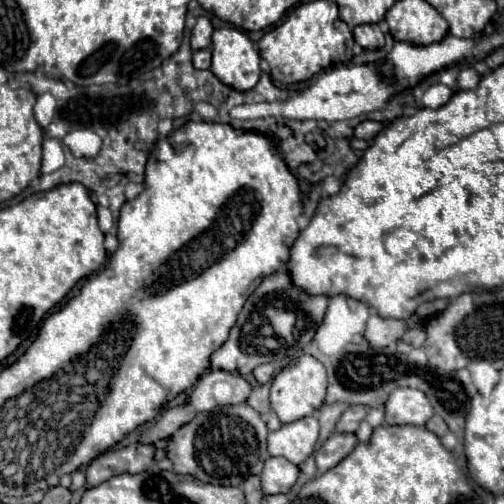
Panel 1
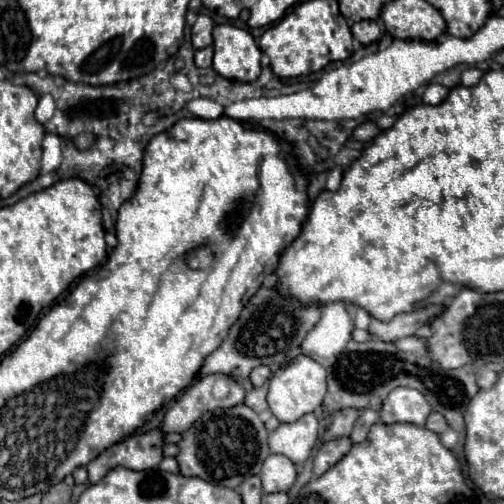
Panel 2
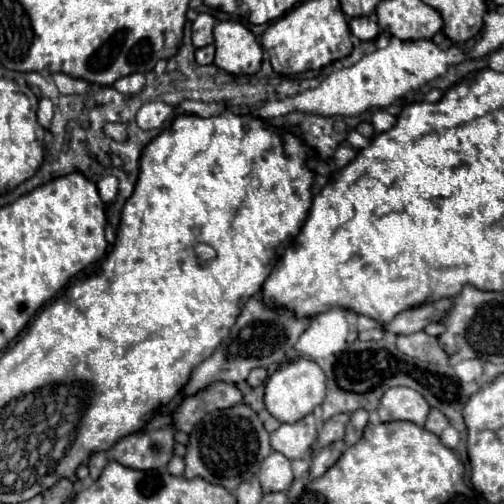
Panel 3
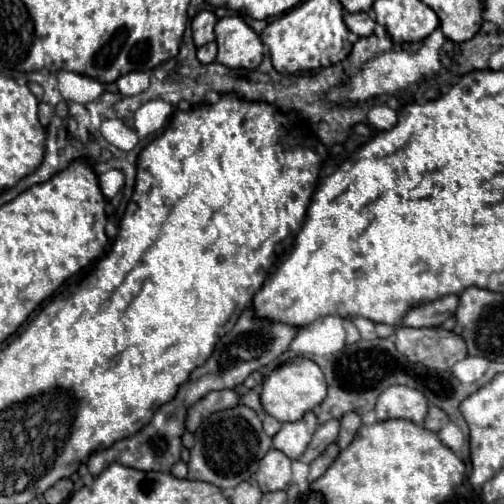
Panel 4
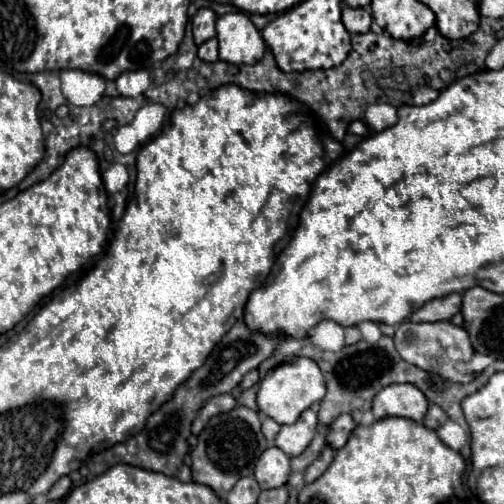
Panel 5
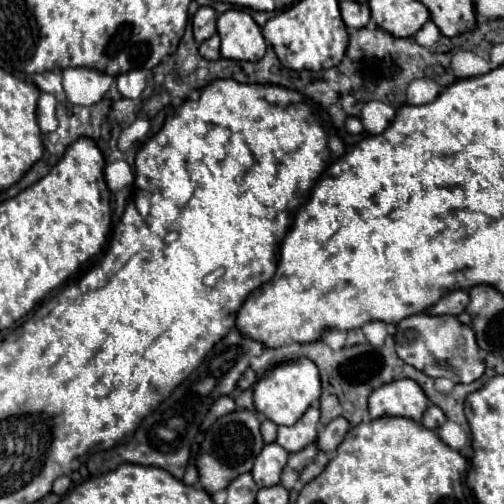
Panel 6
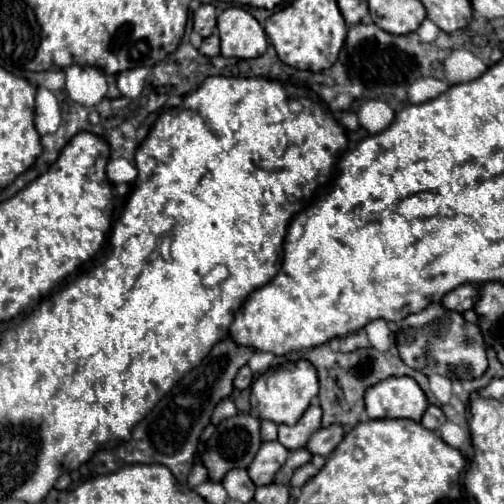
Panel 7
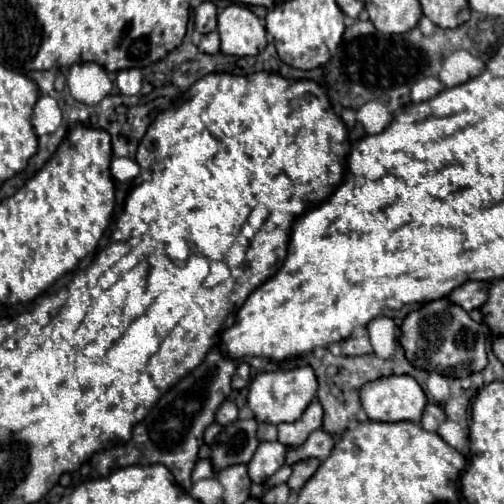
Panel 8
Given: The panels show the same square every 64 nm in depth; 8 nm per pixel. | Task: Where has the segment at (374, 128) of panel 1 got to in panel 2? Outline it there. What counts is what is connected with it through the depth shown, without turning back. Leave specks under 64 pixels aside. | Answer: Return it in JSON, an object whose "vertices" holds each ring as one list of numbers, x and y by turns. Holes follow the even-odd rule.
{"vertices":[[362,122,356,130,354,130,354,136,360,140,360,142,370,142,376,134,380,132,380,128,374,124,374,122]]}

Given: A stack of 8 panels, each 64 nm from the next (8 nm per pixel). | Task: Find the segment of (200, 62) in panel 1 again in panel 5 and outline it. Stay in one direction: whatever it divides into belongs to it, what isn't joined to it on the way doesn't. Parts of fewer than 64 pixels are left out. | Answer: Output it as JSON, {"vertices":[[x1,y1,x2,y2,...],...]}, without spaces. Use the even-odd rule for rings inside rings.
{"vertices":[[216,38,206,40,206,42,198,48,198,56,200,56,204,62,216,62,216,60,218,60,218,40,216,40]]}

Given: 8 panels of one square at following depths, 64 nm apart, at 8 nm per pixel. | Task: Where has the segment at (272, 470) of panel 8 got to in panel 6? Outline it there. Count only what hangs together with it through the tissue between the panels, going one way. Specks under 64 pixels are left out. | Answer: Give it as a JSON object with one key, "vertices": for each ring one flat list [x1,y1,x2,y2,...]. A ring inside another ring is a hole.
{"vertices":[[276,442,266,444,262,448,260,456,256,458,250,474,260,488,274,486,280,482,280,472,286,466,286,460,288,460,288,452,280,444,276,444]]}

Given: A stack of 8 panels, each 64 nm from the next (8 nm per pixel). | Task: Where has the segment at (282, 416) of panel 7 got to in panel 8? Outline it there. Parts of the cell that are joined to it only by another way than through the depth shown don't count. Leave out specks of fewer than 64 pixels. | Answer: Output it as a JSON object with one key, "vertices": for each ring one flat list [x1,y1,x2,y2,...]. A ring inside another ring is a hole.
{"vertices":[[310,366,294,368,294,370,276,370,276,372,262,372,256,374,256,378,250,382,248,390,248,406,254,412,254,418,258,422,268,424,282,424,282,422,294,422,302,416,306,406,316,396,316,376]]}

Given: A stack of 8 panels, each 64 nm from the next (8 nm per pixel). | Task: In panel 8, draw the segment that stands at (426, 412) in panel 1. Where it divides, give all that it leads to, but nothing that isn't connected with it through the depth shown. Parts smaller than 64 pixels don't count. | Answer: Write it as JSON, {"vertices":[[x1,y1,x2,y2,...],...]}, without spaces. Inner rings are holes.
{"vertices":[[384,376,360,390,360,402,370,420,420,422,426,394,412,376]]}

